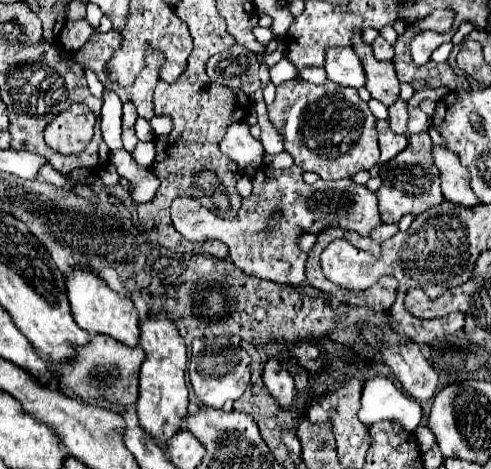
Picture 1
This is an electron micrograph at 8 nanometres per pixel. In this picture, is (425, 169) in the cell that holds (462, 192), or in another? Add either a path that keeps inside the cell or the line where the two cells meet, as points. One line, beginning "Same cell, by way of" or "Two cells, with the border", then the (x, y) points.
Two cells, with the border (434, 145), (433, 160), (434, 163), (437, 165), (437, 168), (439, 168), (440, 185), (445, 200)

